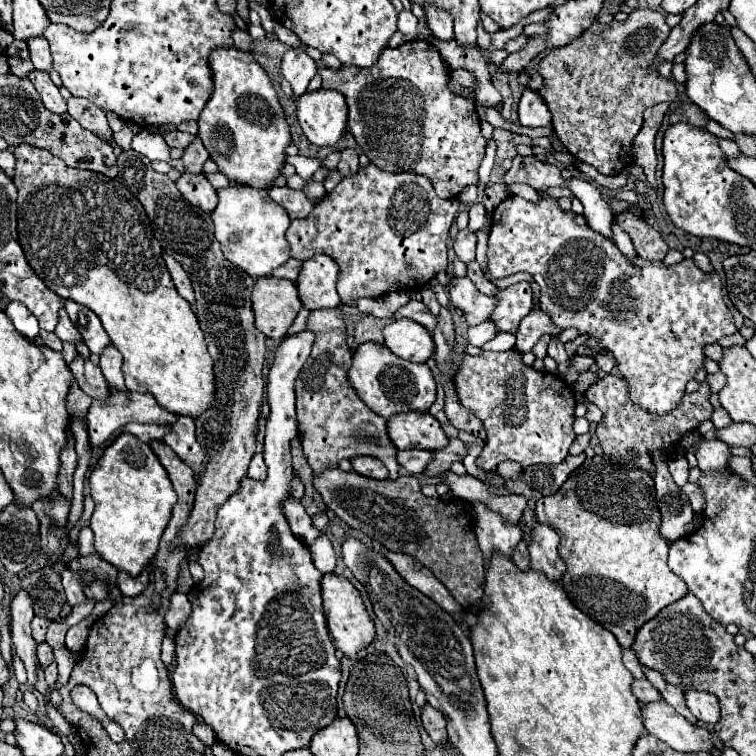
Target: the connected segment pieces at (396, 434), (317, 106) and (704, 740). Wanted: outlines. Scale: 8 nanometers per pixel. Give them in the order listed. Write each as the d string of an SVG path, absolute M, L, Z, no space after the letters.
M398 413L386 421L388 437L398 449L438 451L448 443L440 423L430 413Z
M330 89L308 91L296 103L302 133L310 143L330 147L344 135L348 107L342 93Z
M650 701L640 707L640 717L644 723L644 729L658 737L660 741L668 743L676 751L704 751L710 753L714 749L714 743L710 739L710 733L704 727L694 727L686 723L682 715L674 711L666 701Z

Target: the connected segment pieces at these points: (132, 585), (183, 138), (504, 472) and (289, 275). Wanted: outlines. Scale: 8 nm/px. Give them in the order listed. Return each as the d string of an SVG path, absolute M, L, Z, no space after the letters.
M118 571L118 587L120 587L120 591L122 591L124 595L134 597L134 595L140 595L146 585L144 585L138 577L130 577L128 573Z
M170 131L170 133L164 133L164 141L166 141L168 147L184 149L192 139L194 139L194 135L190 135L190 133L182 133L182 131Z
M510 461L500 463L500 465L498 465L498 469L496 469L496 473L498 473L498 475L502 475L506 481L508 481L508 479L516 479L516 477L520 475L518 471L520 471L520 465L518 465L518 463L510 463Z
M290 259L290 261L286 261L282 267L274 269L272 275L274 275L274 277L284 277L284 279L288 279L288 281L296 281L300 269L302 269L302 261Z

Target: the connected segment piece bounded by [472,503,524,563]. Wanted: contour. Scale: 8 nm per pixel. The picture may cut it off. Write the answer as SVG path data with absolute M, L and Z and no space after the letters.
M472 503L474 509L474 535L484 553L484 561L492 557L492 551L500 551L506 557L512 557L512 549L522 539L520 525L512 525L502 515L490 511L484 503Z

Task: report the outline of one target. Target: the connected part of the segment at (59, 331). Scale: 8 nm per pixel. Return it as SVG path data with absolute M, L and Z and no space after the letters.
M64 309L58 313L58 325L56 325L56 331L54 331L54 333L56 333L62 341L70 341L70 343L76 343L76 339L80 339L76 327L72 325L72 321L68 319L68 315L66 315Z

